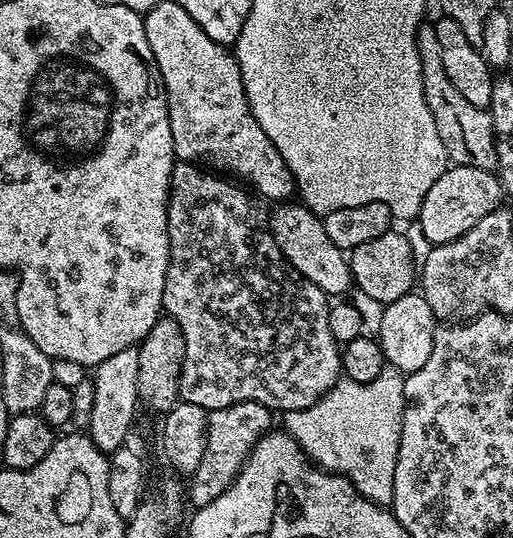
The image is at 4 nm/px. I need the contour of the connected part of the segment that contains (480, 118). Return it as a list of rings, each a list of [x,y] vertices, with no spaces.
[[[434,26],[420,27],[417,49],[421,57],[425,105],[429,105],[433,121],[437,121],[437,133],[441,133],[441,145],[445,145],[448,160],[456,167],[469,165],[494,172],[497,168],[497,145],[490,110],[465,101],[465,96],[454,87],[453,81],[449,81],[449,73],[445,73],[445,65],[441,61],[441,44],[437,41]]]

